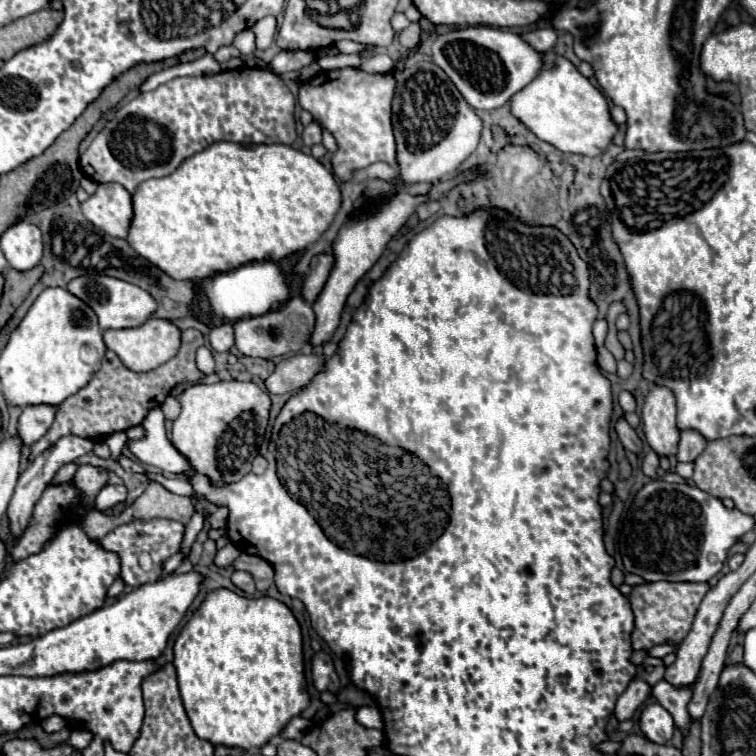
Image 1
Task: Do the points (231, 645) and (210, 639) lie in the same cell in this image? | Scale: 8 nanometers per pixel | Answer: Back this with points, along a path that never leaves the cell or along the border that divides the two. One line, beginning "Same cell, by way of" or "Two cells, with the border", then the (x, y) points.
Same cell, by way of (219, 644)

